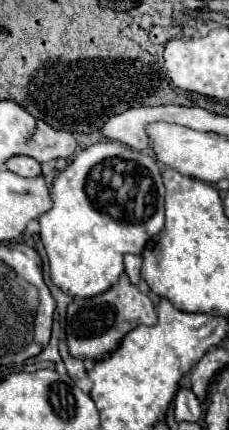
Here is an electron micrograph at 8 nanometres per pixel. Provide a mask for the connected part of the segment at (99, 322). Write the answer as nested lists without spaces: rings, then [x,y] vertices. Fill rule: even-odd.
[[[121,274],[119,282],[107,292],[93,298],[73,298],[73,302],[67,308],[67,324],[65,324],[67,346],[73,358],[81,360],[89,358],[93,362],[99,362],[119,348],[127,332],[131,332],[137,326],[155,322],[157,314],[153,302],[147,298],[147,294],[139,292],[139,288],[129,282],[127,274]]]

